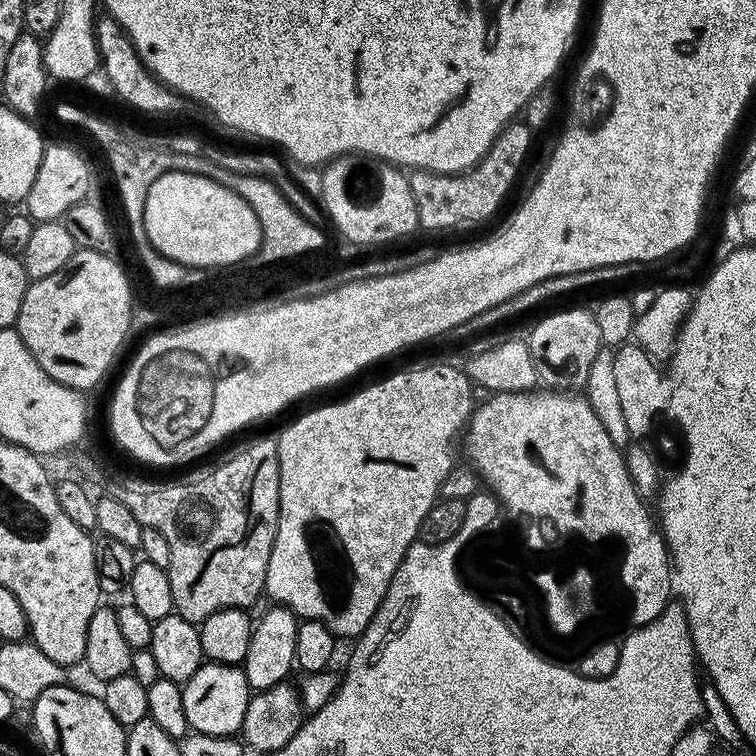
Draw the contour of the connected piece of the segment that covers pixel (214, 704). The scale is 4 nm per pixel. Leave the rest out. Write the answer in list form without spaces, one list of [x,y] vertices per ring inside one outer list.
[[[205,662],[201,664],[199,672],[182,687],[182,707],[186,709],[186,722],[192,732],[235,737],[241,731],[250,699],[248,679],[244,676],[243,667]]]

